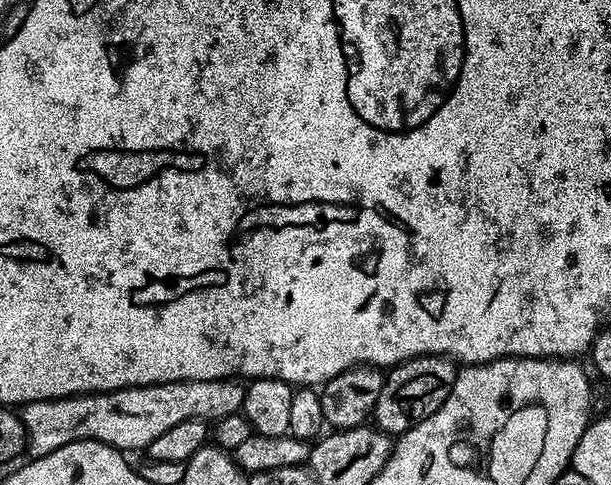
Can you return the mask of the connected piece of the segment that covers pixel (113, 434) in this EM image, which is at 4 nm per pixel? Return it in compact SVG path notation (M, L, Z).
M238 380L170 381L164 385L142 385L112 393L89 393L61 397L58 401L30 401L22 406L23 426L27 429L29 449L35 457L49 455L57 447L74 441L100 441L120 451L146 450L157 435L177 427L177 423L202 419L217 423L222 417L240 412L244 386Z

